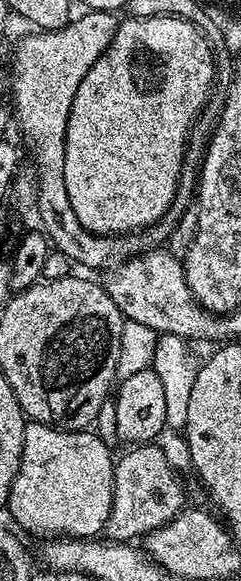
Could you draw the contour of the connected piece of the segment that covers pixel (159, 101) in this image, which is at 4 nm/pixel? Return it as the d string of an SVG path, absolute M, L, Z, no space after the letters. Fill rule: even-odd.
M134 16L127 18L116 25L114 38L110 41L109 48L97 60L97 64L93 64L93 68L85 72L85 80L81 80L77 96L73 96L73 108L69 108L65 132L65 192L69 192L69 204L73 208L73 213L77 215L77 220L81 220L87 231L100 236L134 235L136 232L147 230L166 216L179 190L180 175L185 170L183 153L187 150L187 133L190 132L191 125L198 120L199 113L211 94L211 85L215 82L216 55L204 37L195 34L187 24L175 20L143 22Z

